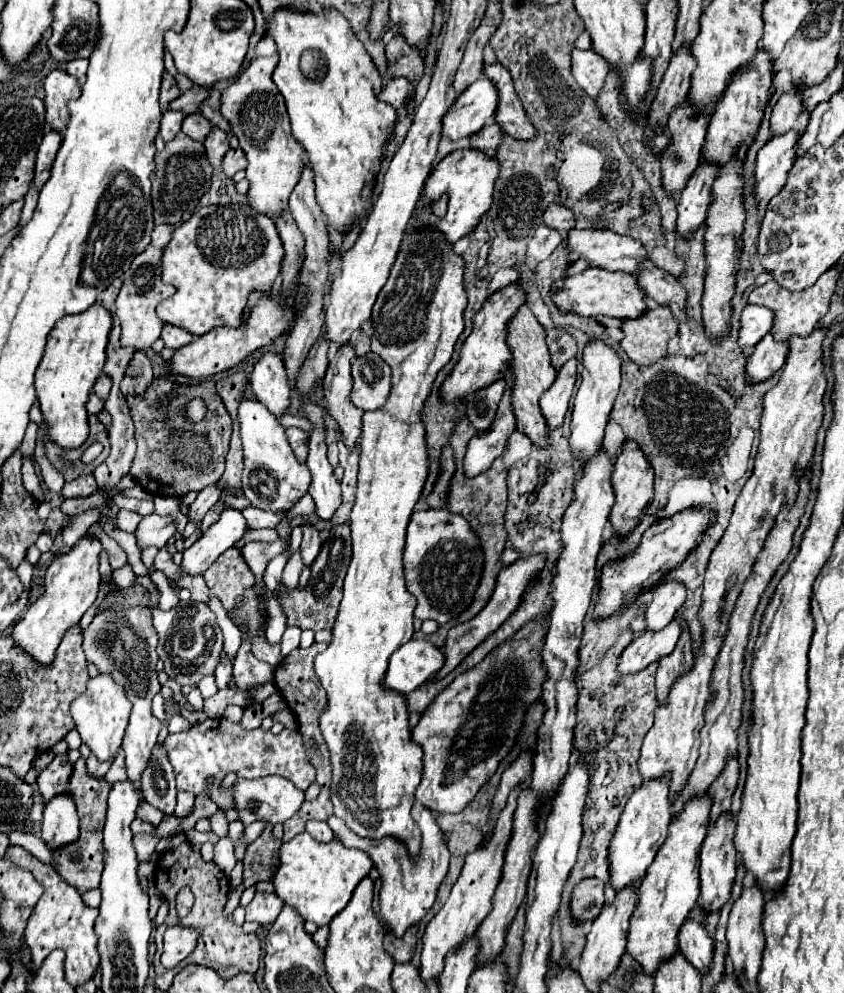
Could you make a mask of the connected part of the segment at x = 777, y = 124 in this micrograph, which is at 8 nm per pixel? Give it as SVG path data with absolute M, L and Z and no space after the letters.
M790 89L786 95L778 99L778 103L772 109L770 117L772 135L780 135L784 131L798 131L798 135L802 135L806 131L808 119L810 117L802 107L802 91Z

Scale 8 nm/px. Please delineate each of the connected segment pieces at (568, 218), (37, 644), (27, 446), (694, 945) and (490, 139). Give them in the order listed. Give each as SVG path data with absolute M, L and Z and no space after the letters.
M552 203L544 211L544 223L556 231L570 231L574 227L574 213L570 209L566 209L564 205Z
M86 533L68 553L58 555L46 571L44 595L34 605L30 605L26 615L22 615L22 619L16 623L12 631L14 641L34 659L38 659L42 665L48 665L54 659L54 651L62 641L66 629L76 625L86 613L86 609L96 601L100 585L100 571L98 571L100 553L102 553L100 541Z
M28 423L28 431L18 447L18 451L22 453L24 459L30 459L32 463L36 463L36 457L34 457L34 447L36 447L36 437L38 437L38 425L36 423Z
M686 919L684 925L680 927L678 941L680 953L704 975L708 971L714 953L714 941L708 937L706 929L698 921Z
M486 125L470 137L470 147L482 151L484 155L492 155L500 145L500 137L502 137L500 125Z

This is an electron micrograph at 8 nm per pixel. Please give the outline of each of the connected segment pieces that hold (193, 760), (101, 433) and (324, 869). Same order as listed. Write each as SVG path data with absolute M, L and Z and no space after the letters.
M206 719L204 723L196 723L188 731L168 735L166 749L168 749L168 759L176 773L176 787L198 795L204 791L206 779L214 777L210 795L220 809L232 807L230 789L220 791L220 781L230 771L234 771L238 777L244 779L280 775L284 779L294 781L294 785L302 791L306 791L308 785L314 781L314 767L308 761L302 735L290 729L284 729L282 733L274 735L270 731L260 731L260 729L246 731L240 727L240 723L230 723L228 719Z
M90 415L90 417L88 417L88 425L90 425L90 435L88 435L88 439L86 439L86 443L84 443L82 447L90 447L94 441L102 443L104 447L108 447L108 433L106 433L106 425L102 425L102 423L98 421L98 417L96 417L96 415Z
M298 833L288 843L282 843L278 853L278 867L272 875L274 893L304 919L316 925L328 925L330 919L346 907L354 887L370 873L372 861L360 849L342 847L338 841L320 843L310 833Z

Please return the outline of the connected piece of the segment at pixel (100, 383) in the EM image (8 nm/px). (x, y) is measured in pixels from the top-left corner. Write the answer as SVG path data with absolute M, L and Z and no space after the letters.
M102 373L98 379L96 379L96 385L94 385L94 393L100 397L100 399L106 399L108 393L112 389L112 383L110 383L110 377L106 377L106 373Z

